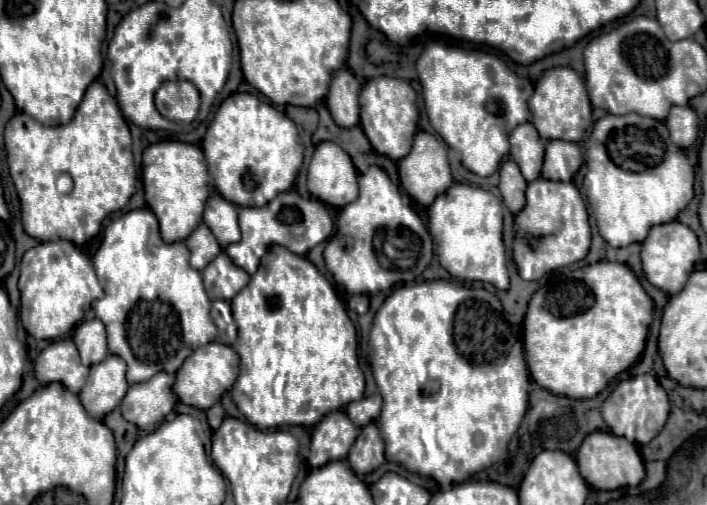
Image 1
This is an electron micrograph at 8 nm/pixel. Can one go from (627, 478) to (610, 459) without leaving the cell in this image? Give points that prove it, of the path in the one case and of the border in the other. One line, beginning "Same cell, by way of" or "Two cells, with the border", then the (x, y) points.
Same cell, by way of (630, 472)

